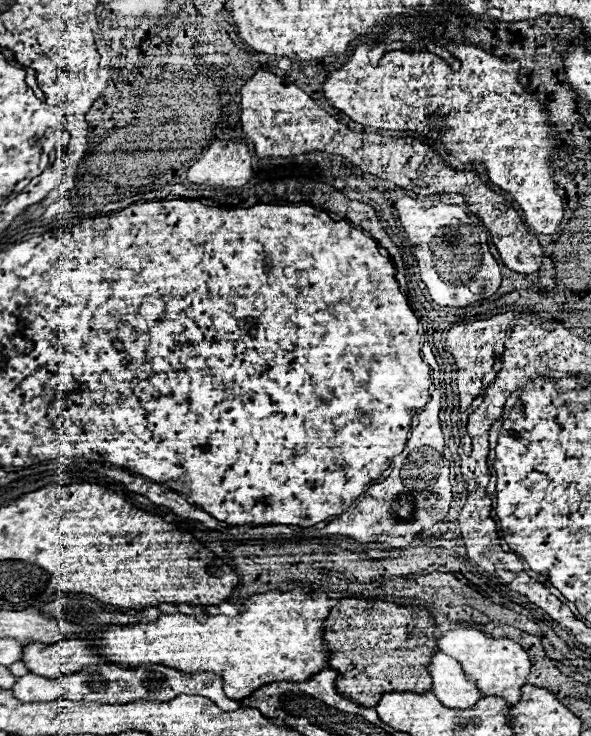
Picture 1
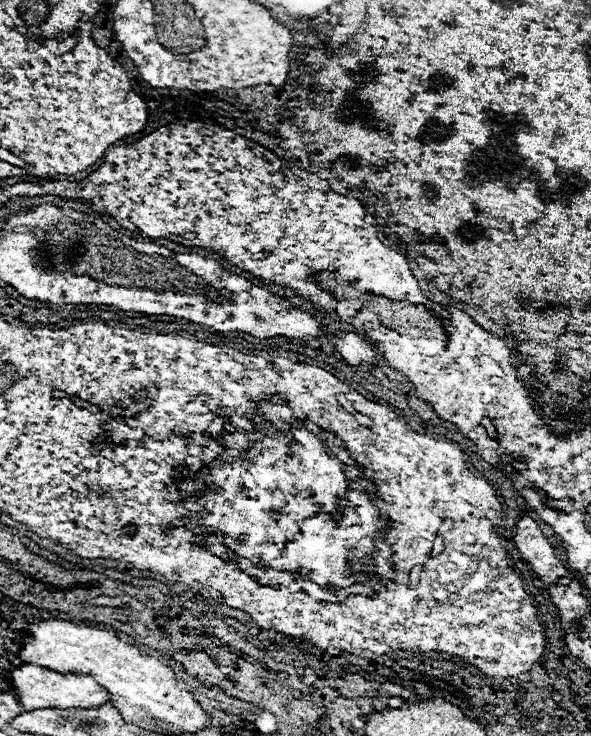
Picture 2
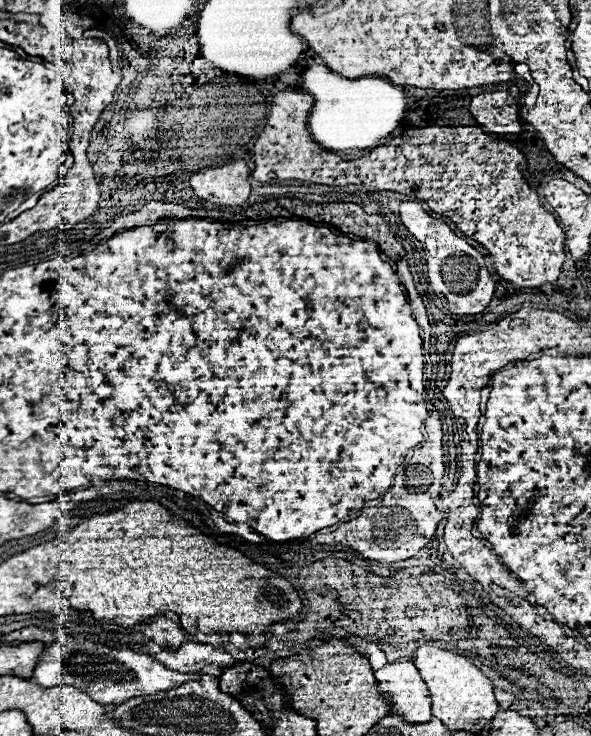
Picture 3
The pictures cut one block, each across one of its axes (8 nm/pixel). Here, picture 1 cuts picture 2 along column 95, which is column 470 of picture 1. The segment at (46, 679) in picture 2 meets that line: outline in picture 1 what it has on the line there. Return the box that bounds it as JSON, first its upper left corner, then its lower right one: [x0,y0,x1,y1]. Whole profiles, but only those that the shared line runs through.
[428,652,482,708]

